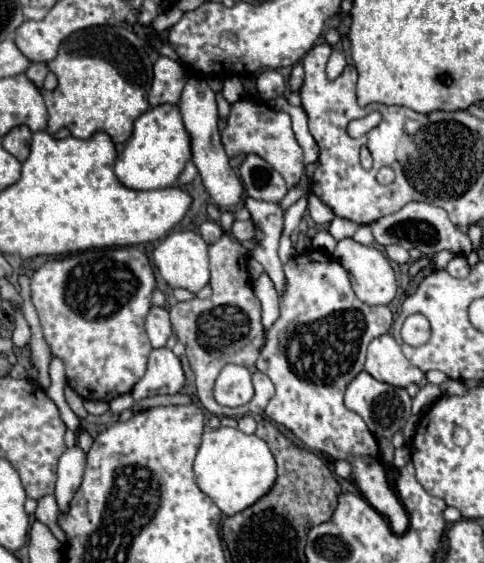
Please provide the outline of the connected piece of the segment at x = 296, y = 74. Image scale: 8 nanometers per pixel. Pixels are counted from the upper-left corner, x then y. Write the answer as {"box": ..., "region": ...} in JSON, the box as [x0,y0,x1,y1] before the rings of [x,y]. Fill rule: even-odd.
{"box":[289,62,303,92],"region":[[[297,62],[291,68],[291,76],[289,76],[289,88],[291,88],[291,92],[299,92],[301,84],[303,84],[303,64]]]}

